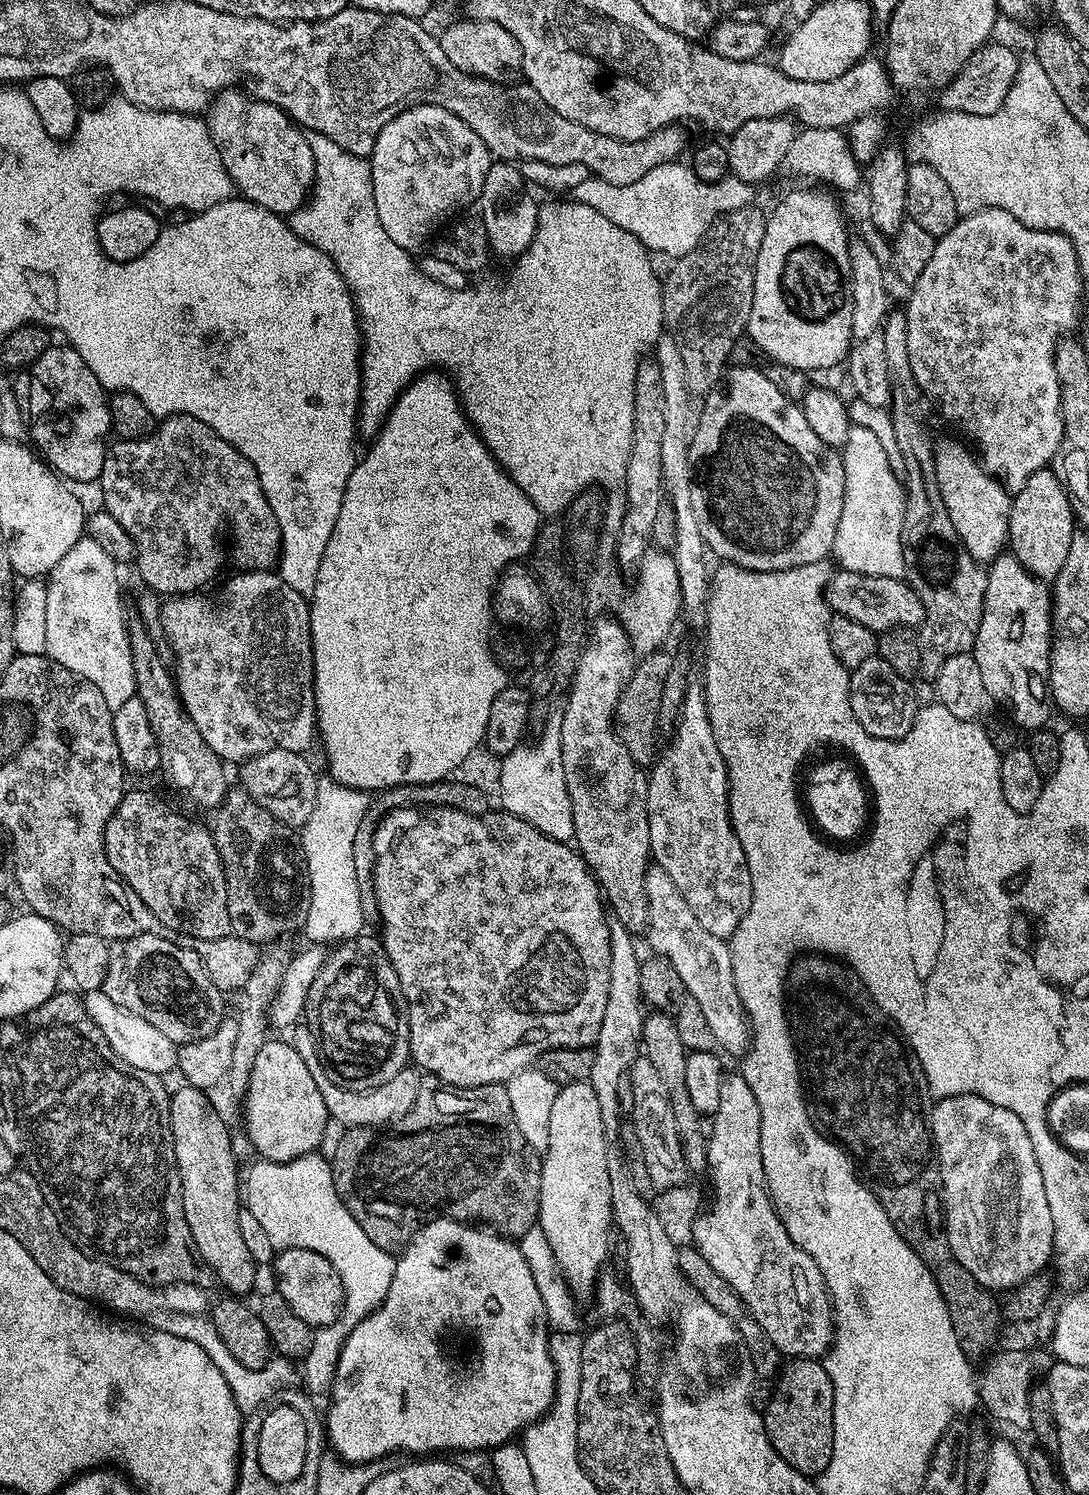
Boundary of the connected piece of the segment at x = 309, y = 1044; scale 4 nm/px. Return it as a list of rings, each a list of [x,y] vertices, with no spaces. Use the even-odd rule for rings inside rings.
[[[297,1026],[291,1029],[290,1043],[294,1050],[298,1050],[302,1062],[306,1062],[306,1067],[310,1069],[310,1074],[319,1092],[322,1093],[322,1102],[326,1102],[329,1117],[342,1122],[345,1126],[365,1128],[387,1125],[395,1118],[404,1116],[422,1091],[421,1073],[412,1066],[403,1068],[398,1074],[394,1074],[390,1082],[382,1082],[382,1086],[369,1088],[366,1092],[352,1092],[349,1088],[334,1086],[334,1082],[326,1078],[326,1070],[320,1061],[320,1053],[316,1050],[316,1039],[313,1038],[312,1031],[307,1026]]]

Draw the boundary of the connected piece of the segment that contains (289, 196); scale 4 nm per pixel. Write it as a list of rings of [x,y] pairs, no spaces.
[[[240,90],[217,92],[206,112],[206,123],[218,154],[222,154],[222,166],[230,174],[232,187],[243,199],[254,202],[279,216],[288,218],[306,203],[312,184],[316,180],[316,163],[312,153],[312,141],[305,129],[293,122],[278,106],[257,100]]]

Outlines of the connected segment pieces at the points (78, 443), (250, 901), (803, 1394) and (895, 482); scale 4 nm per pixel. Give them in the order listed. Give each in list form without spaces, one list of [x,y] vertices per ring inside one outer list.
[[[71,346],[63,347],[47,348],[42,358],[27,365],[26,370],[15,377],[16,393],[24,420],[28,423],[31,443],[42,453],[52,471],[68,482],[77,480],[80,484],[88,484],[92,480],[93,483],[100,479],[104,456],[109,449],[108,436],[112,432],[112,415],[108,409],[109,393],[100,385],[98,378],[94,378],[94,370],[90,370],[90,366],[82,362],[82,354],[75,352]]]
[[[239,786],[229,787],[224,801],[215,809],[214,816],[216,821],[210,824],[210,831],[224,867],[222,879],[226,882],[232,935],[264,946],[267,940],[276,940],[291,932],[299,933],[308,917],[308,865],[304,863],[301,841],[292,837],[295,836],[293,829],[278,822],[274,814],[258,806],[247,790]]]
[[[792,1358],[779,1369],[780,1389],[772,1396],[768,1409],[763,1409],[766,1434],[778,1450],[778,1454],[794,1470],[809,1478],[819,1477],[830,1466],[830,1454],[834,1450],[834,1386],[830,1374],[826,1374],[823,1363],[816,1358]]]
[[[853,423],[842,449],[842,459],[844,505],[842,518],[838,518],[838,534],[834,534],[831,559],[845,572],[905,579],[902,518],[906,514],[906,484],[896,477],[883,438],[874,429]]]

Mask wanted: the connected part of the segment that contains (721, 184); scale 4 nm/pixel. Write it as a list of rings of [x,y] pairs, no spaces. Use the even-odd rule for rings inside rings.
[[[680,163],[654,166],[654,170],[642,174],[638,182],[630,182],[626,186],[614,186],[591,175],[572,189],[570,196],[580,204],[598,210],[598,214],[603,214],[605,218],[610,218],[614,226],[630,230],[638,242],[645,244],[649,253],[661,252],[664,256],[679,258],[697,248],[724,213],[749,207],[753,203],[754,192],[753,185],[731,174],[707,184],[692,173],[687,163]]]

